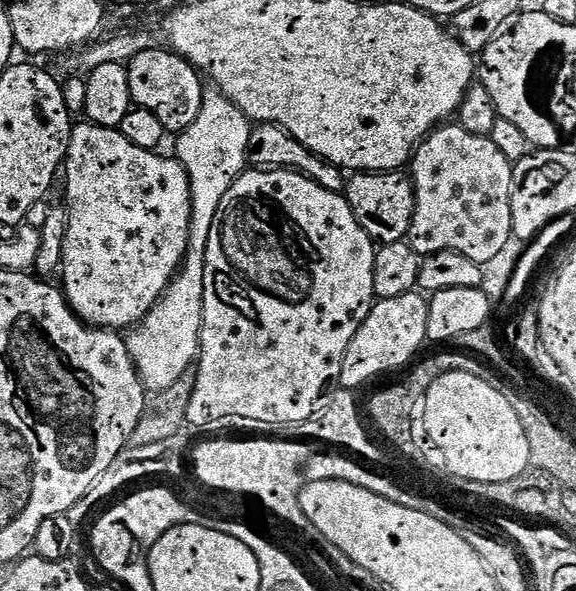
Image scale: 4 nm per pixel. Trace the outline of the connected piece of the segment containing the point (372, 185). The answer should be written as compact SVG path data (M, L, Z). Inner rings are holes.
M392 170L358 172L344 189L344 197L350 203L356 220L370 233L375 243L405 242L410 237L414 223L414 209L418 195L414 193L414 180L409 173Z

